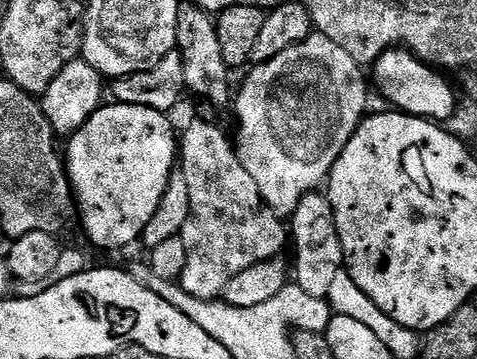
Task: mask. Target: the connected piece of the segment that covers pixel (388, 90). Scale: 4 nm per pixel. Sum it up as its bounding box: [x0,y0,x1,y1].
[373,50,456,122]

